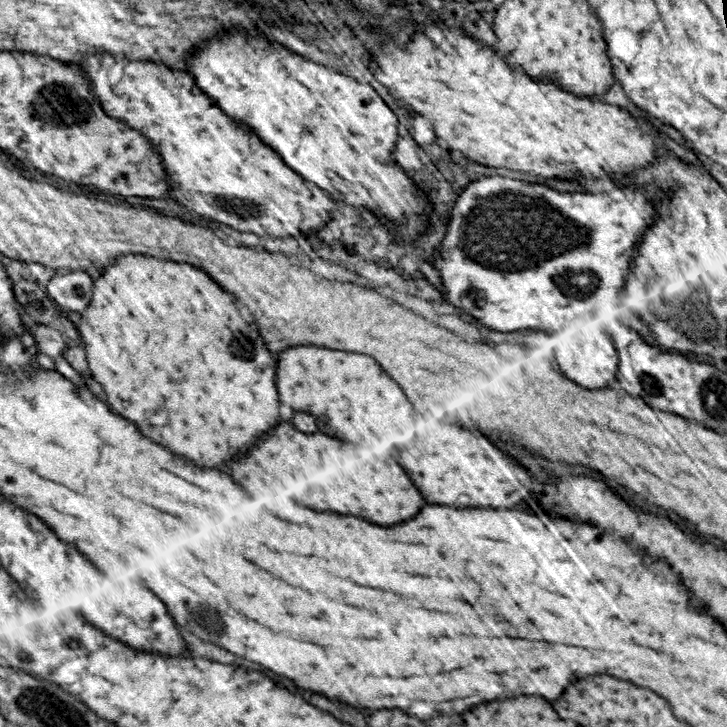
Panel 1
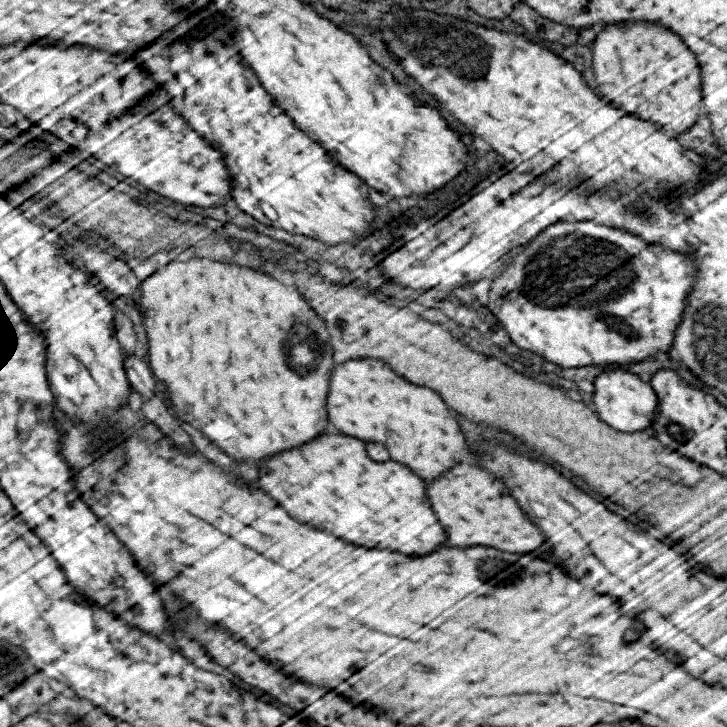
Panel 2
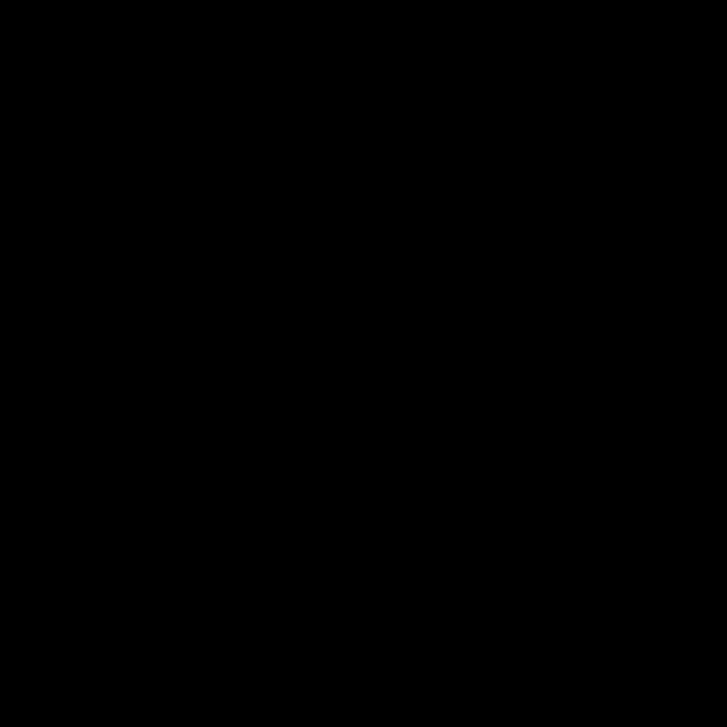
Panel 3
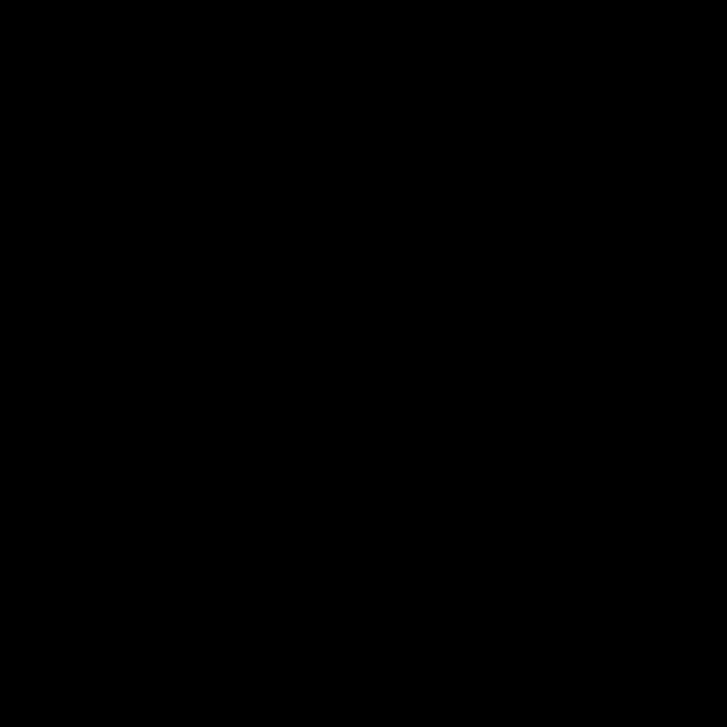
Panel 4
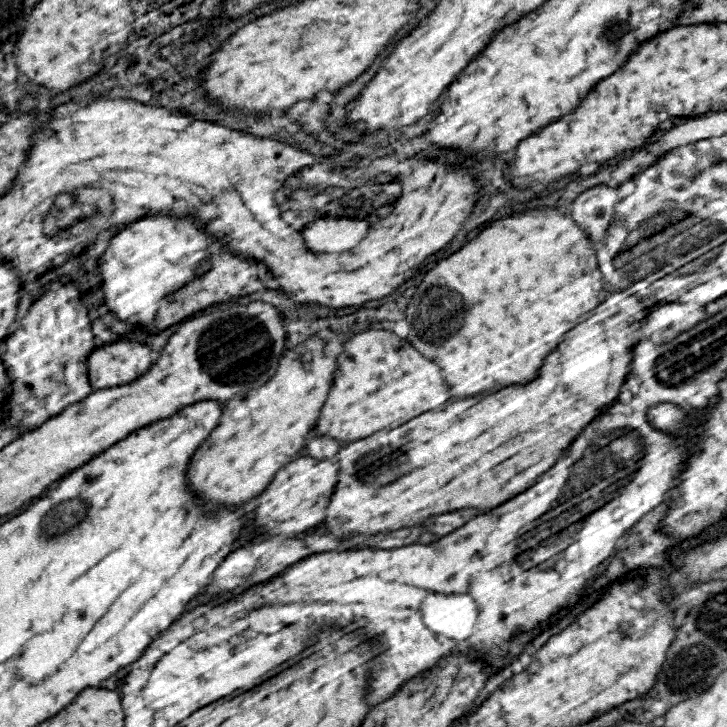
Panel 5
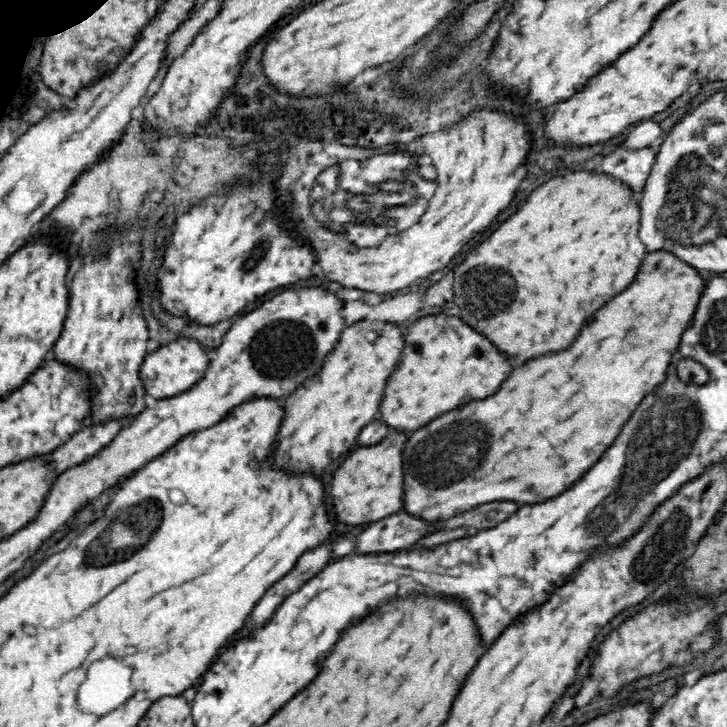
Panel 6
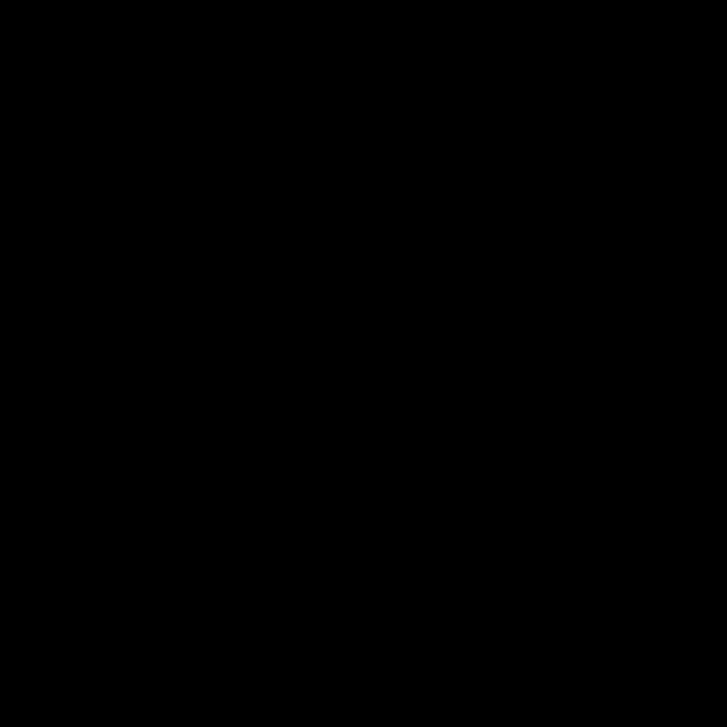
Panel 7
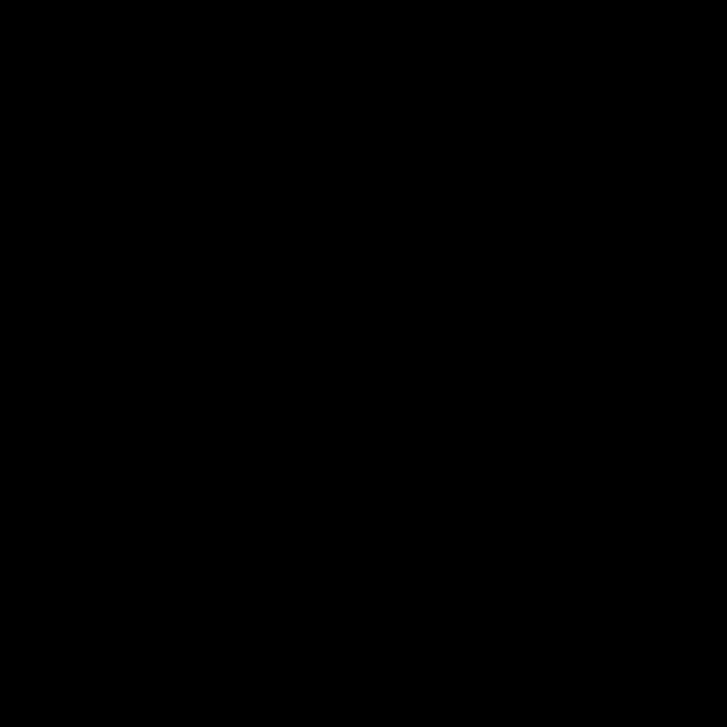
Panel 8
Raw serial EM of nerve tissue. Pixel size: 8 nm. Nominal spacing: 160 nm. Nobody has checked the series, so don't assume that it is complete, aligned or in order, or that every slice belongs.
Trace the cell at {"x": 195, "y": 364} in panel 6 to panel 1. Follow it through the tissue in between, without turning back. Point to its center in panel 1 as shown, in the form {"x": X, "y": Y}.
{"x": 587, "y": 356}

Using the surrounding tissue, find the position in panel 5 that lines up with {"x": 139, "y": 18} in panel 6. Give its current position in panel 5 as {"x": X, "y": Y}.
{"x": 121, "y": 6}

